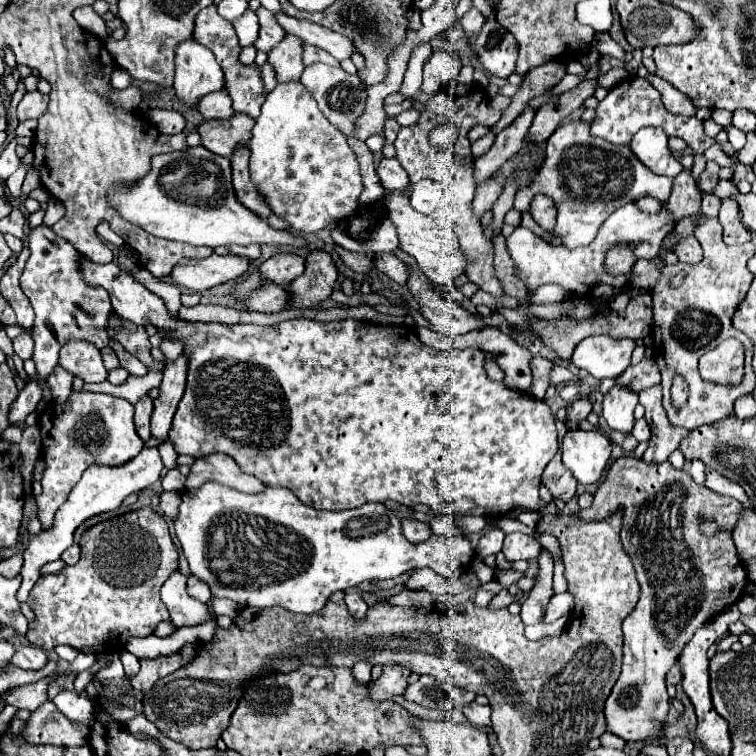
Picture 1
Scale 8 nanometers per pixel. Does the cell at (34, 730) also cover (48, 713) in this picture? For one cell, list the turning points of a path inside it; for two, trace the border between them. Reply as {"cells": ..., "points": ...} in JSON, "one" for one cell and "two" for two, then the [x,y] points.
{"cells":"one","points":[[38,719]]}

